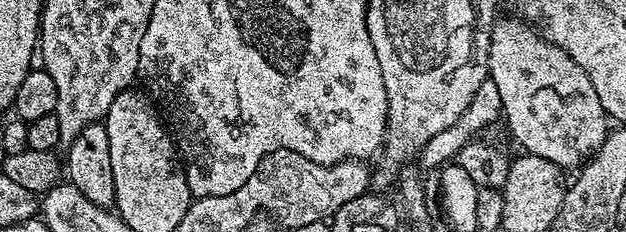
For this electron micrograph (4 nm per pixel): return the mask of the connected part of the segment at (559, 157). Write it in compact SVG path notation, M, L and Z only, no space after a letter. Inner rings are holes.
M504 18L497 19L496 23L492 25L492 37L490 38L490 50L488 51L488 74L495 85L498 86L502 120L503 123L508 123L509 134L521 144L521 149L525 153L537 155L538 158L546 158L547 161L556 163L563 170L569 170L569 168L576 170L595 153L597 148L602 146L602 142L608 137L610 117L604 111L602 102L598 102L598 90L594 90L594 82L590 82L590 78L586 78L586 70L582 70L582 66L578 66L578 62L574 62L564 50L545 40L543 35L533 25L532 28L528 24L523 24L520 20L504 20Z

